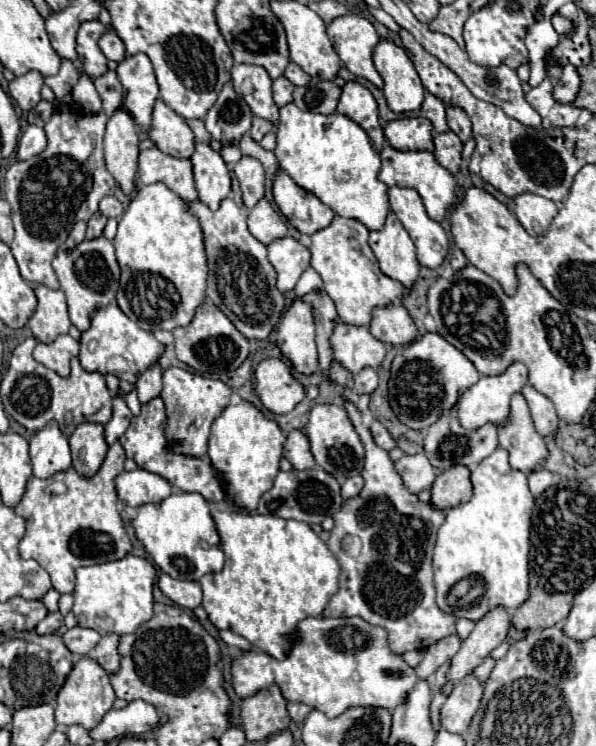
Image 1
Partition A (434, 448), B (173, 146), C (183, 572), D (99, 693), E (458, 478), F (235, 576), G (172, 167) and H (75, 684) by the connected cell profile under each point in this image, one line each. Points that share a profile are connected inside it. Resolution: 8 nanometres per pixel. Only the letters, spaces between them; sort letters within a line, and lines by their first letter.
A
B
C
D H
E
F
G

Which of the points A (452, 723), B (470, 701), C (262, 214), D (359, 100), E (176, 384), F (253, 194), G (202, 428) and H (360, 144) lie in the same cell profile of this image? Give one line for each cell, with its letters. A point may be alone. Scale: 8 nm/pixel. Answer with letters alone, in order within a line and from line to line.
A B
C
D
E G
F
H

